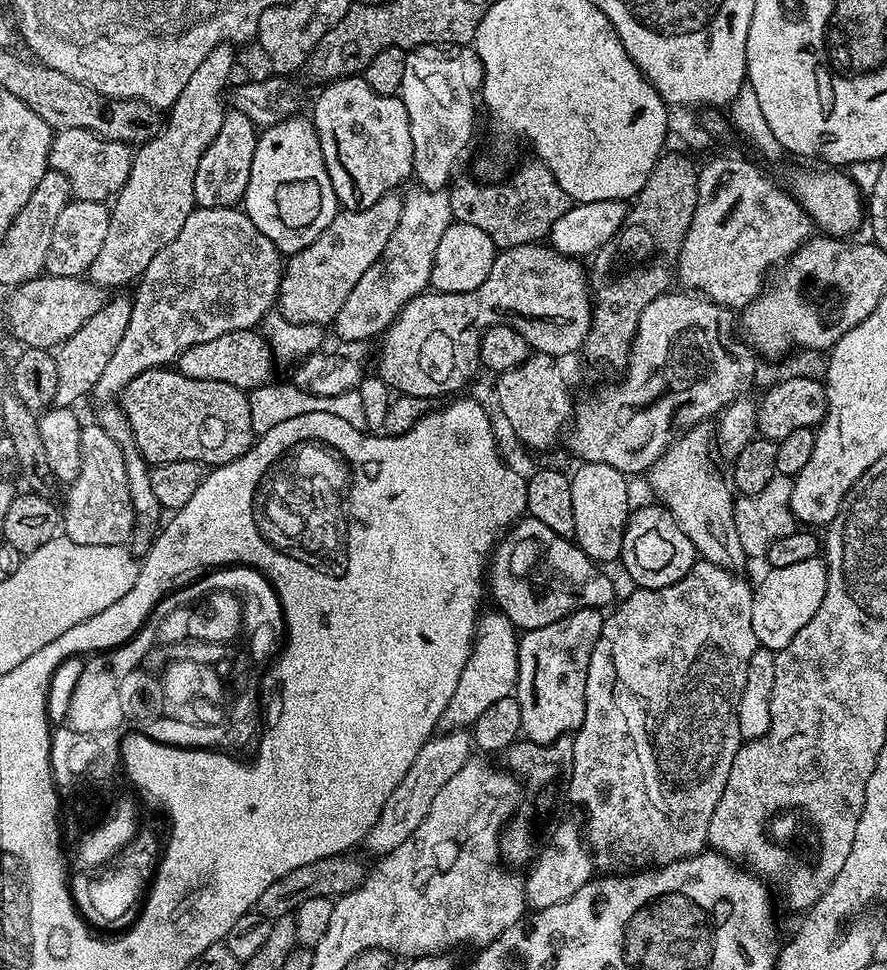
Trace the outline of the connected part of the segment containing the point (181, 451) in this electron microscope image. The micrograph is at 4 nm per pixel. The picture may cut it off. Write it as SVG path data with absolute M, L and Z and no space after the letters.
M171 367L151 368L135 376L118 397L119 407L124 409L134 434L136 448L149 465L189 460L205 466L229 464L244 456L254 443L254 433L250 422L250 402L248 392L230 382L199 381L184 377Z

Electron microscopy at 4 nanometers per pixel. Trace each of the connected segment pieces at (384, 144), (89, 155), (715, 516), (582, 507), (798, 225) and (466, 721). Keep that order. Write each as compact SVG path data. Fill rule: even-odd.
M363 75L347 76L323 85L320 97L312 108L310 119L322 146L322 158L334 186L337 205L344 210L374 206L378 198L393 195L399 184L413 179L414 142L410 142L410 118L399 95L387 96L370 90Z
M61 128L53 135L48 163L51 171L67 178L69 193L75 199L108 202L130 178L133 155L133 149L122 142L104 140L90 130Z
M707 423L697 424L669 444L662 458L658 458L658 462L654 462L654 466L648 469L646 479L653 494L657 496L653 497L667 508L678 526L682 526L686 538L690 538L696 547L699 559L714 566L722 566L722 570L740 574L750 564L750 559L738 538L733 489L725 473L723 476L716 469L714 432L708 427Z
M585 461L578 465L576 472L571 473L571 497L573 499L575 543L581 550L597 564L603 562L616 562L620 557L622 538L624 537L625 526L628 524L628 517L632 510L630 496L628 494L627 475L606 463L590 463Z
M716 156L705 168L703 165L699 169L699 174L698 206L676 263L676 276L685 289L695 290L725 308L743 310L764 291L768 271L775 264L791 261L793 254L812 239L814 225L804 207L781 181L779 184L771 180L762 169L740 156Z
M485 611L479 617L476 638L472 641L472 653L462 670L462 678L458 678L458 690L454 690L454 698L450 698L446 710L440 716L441 729L467 729L478 718L478 714L484 713L493 702L498 702L498 698L506 698L515 693L516 680L520 676L518 629L503 612L491 611L488 613Z

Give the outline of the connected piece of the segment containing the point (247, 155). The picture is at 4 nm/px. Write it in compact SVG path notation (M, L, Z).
M232 110L225 115L222 130L214 142L202 154L198 170L194 174L194 198L197 208L235 208L246 194L246 182L250 182L250 166L254 163L254 146L258 129L246 114Z

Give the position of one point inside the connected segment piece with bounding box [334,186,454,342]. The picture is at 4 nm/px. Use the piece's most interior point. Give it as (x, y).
(404, 270)

